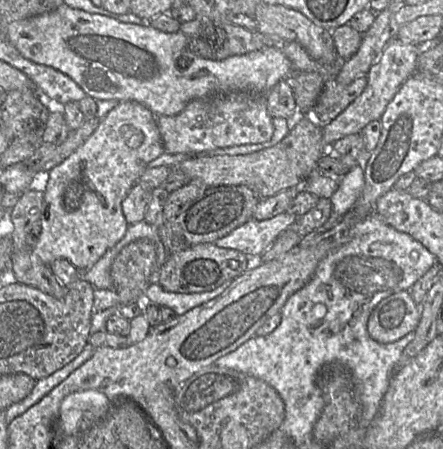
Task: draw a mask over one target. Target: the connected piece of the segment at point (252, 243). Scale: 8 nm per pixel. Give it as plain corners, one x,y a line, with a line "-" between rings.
285,212
265,220
251,218
214,243
218,247
239,250
256,259
297,219
298,216
295,214

